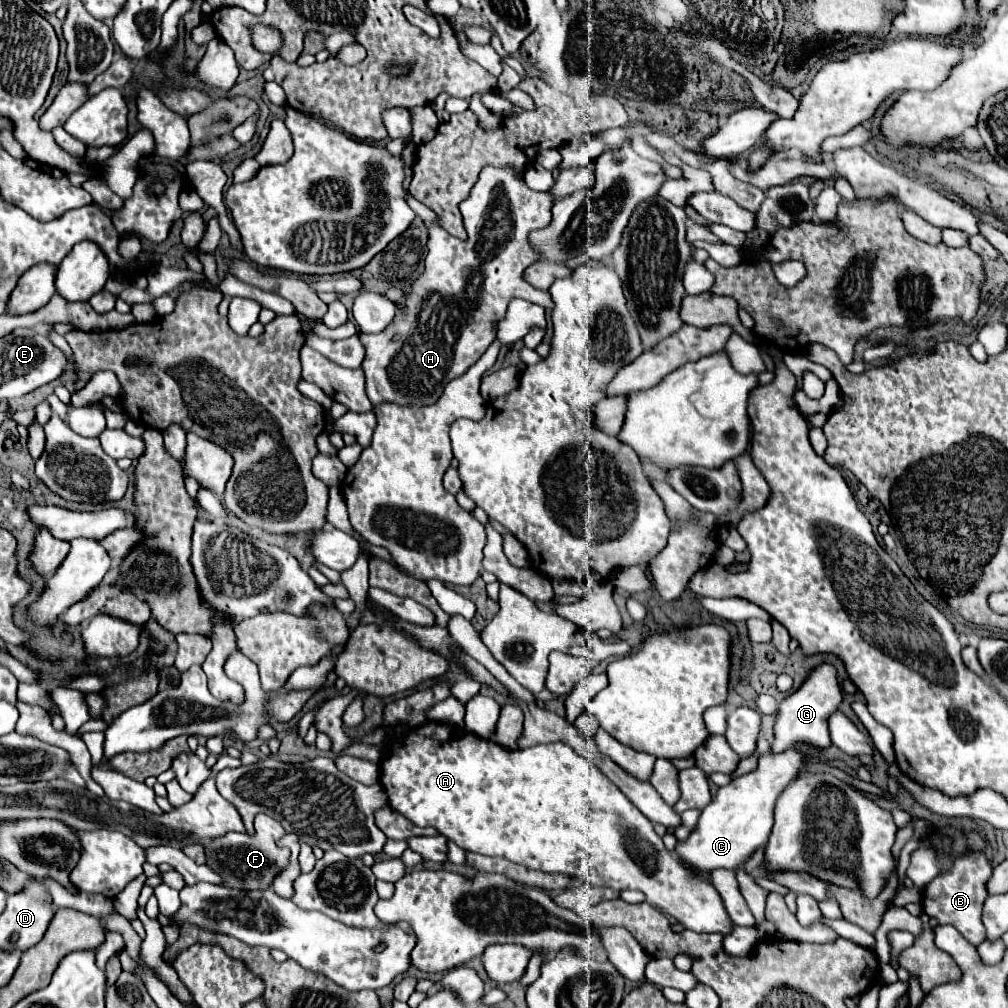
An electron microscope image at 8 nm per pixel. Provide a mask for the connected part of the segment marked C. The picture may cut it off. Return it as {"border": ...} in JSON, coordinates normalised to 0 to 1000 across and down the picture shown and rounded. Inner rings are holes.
{"border":[[[781,744],[775,748],[761,748],[753,752],[753,760],[729,772],[725,780],[711,784],[705,798],[695,806],[695,812],[680,835],[672,835],[670,847],[676,855],[684,855],[693,871],[705,869],[711,861],[735,859],[751,841],[761,837],[767,821],[767,802],[773,788],[793,768],[797,760],[797,748]]]}

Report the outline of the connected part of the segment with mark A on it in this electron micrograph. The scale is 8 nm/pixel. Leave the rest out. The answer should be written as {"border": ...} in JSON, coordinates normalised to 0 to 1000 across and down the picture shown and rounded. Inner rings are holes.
{"border":[[[424,716],[410,722],[398,734],[396,744],[390,748],[386,746],[386,750],[380,752],[378,778],[390,804],[414,819],[434,821],[459,843],[497,849],[539,865],[557,865],[584,879],[634,883],[642,889],[646,899],[666,907],[688,925],[711,925],[721,929],[729,921],[711,881],[680,863],[660,841],[656,829],[650,827],[648,815],[634,806],[634,802],[626,800],[622,790],[590,758],[559,736],[501,744],[495,738],[455,724],[453,720]]]}

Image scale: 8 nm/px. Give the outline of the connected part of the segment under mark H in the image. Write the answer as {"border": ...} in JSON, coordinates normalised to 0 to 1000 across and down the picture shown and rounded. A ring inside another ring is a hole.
{"border":[[[481,165],[475,173],[475,181],[467,188],[467,194],[455,204],[459,214],[459,224],[463,228],[463,236],[451,236],[443,232],[439,226],[432,222],[432,212],[420,204],[406,190],[406,184],[410,175],[408,167],[402,167],[402,179],[400,182],[404,190],[406,204],[420,216],[420,220],[426,226],[426,252],[422,256],[422,268],[420,272],[408,282],[406,288],[402,288],[402,296],[394,300],[394,304],[400,304],[400,308],[394,308],[390,319],[374,329],[364,331],[356,329],[356,337],[362,345],[362,357],[360,357],[360,369],[364,377],[364,393],[368,395],[368,401],[378,399],[392,399],[392,401],[430,401],[432,395],[436,395],[443,383],[443,379],[455,375],[455,371],[461,371],[461,367],[475,357],[475,353],[483,347],[483,343],[489,337],[487,321],[491,317],[501,315],[501,308],[507,296],[519,296],[529,302],[539,304],[541,308],[549,306],[549,298],[545,290],[537,290],[523,282],[519,278],[519,268],[533,260],[533,252],[525,246],[523,232],[527,228],[541,226],[547,220],[547,194],[539,190],[531,190],[523,185],[519,173],[515,169],[503,169],[493,165]]]}

